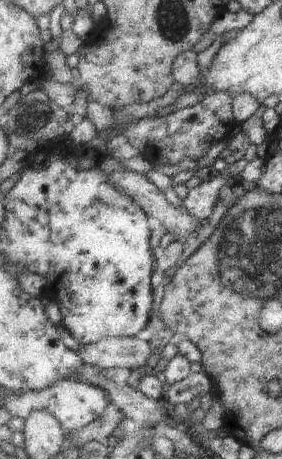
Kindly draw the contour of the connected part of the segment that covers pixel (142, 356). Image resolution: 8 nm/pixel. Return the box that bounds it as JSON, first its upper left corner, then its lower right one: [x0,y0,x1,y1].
[78,337,156,371]

